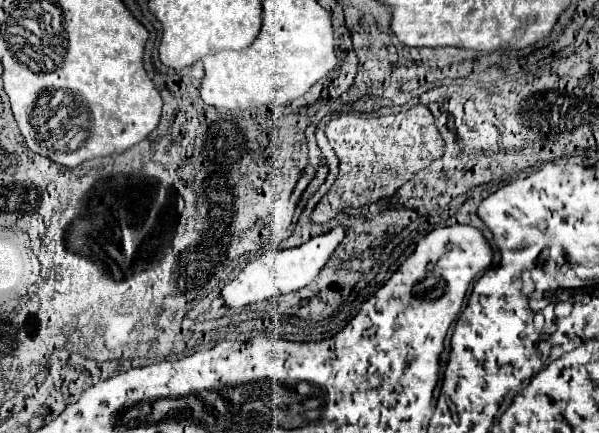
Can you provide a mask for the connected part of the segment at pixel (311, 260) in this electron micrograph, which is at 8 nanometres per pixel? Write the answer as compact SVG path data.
M335 226L331 232L315 236L309 242L305 242L303 246L297 246L297 248L291 248L291 250L279 250L279 252L263 254L261 258L249 262L237 274L237 278L233 278L231 282L227 282L221 288L223 304L227 308L241 308L241 306L247 306L247 304L263 302L263 300L269 300L273 296L281 296L281 294L289 294L289 292L297 292L297 290L305 288L309 282L313 282L313 278L325 266L325 262L329 260L333 250L339 246L343 236L345 236L345 228L343 226Z

